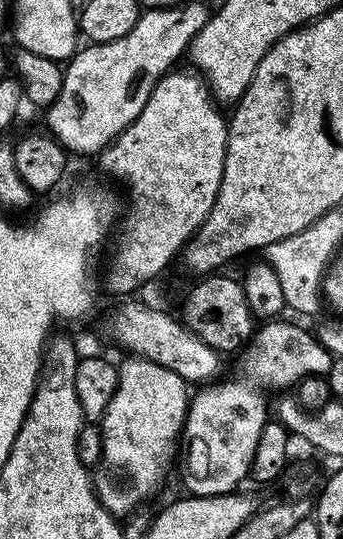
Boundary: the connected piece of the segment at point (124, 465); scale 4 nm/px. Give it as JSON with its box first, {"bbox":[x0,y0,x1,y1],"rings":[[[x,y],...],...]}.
{"bbox":[93,358,189,516],"rings":[[[147,358],[124,359],[118,363],[119,387],[101,419],[103,457],[93,474],[100,504],[116,516],[134,515],[142,507],[139,505],[162,484],[171,445],[180,437],[189,405],[188,383],[177,372]]]}

